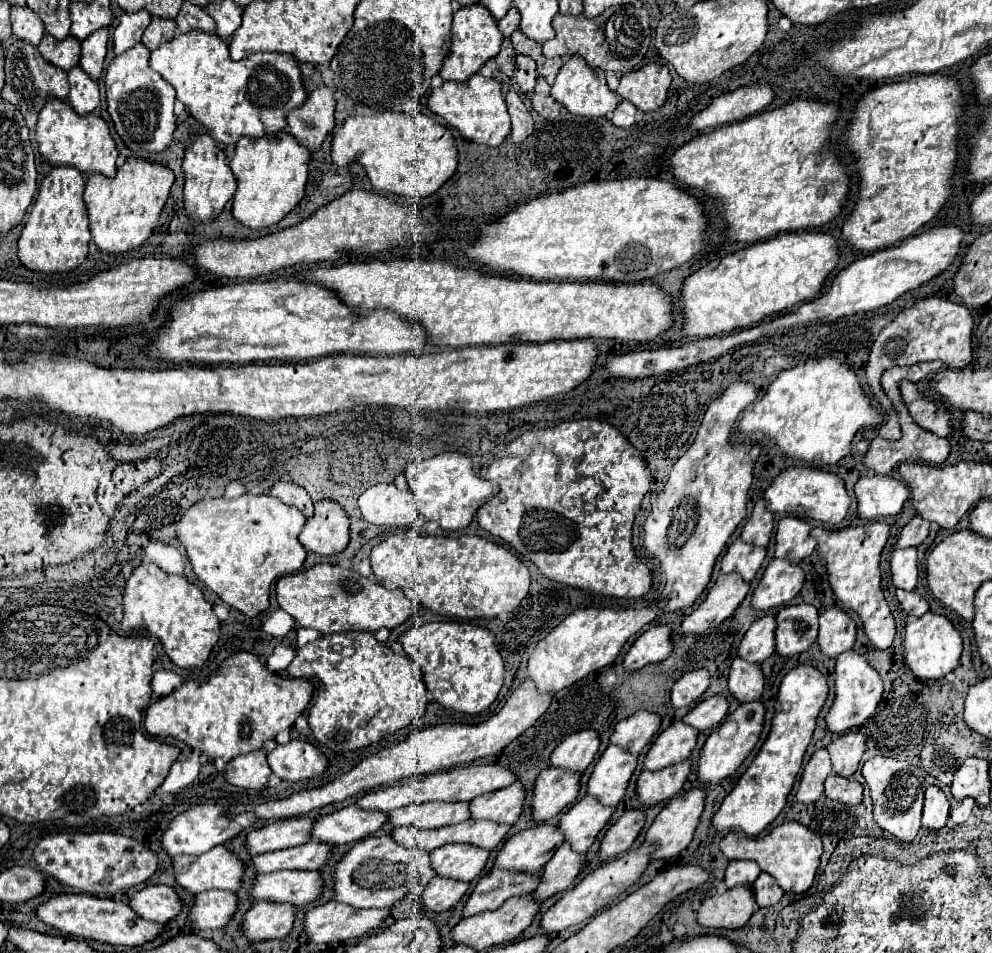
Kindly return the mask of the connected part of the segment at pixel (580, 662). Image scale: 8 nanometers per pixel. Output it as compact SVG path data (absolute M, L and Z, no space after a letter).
M658 605L644 607L644 609L626 609L626 611L614 611L614 609L576 609L570 613L538 647L534 647L530 659L528 659L528 679L532 679L542 693L556 693L578 679L584 679L588 673L598 671L606 665L610 665L624 643L636 635L644 625L654 621L658 615Z

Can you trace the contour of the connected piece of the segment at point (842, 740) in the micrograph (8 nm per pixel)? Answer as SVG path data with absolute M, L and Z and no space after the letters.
M846 733L846 735L836 737L828 745L834 771L842 777L854 775L860 759L862 759L864 745L866 745L866 737L862 733Z

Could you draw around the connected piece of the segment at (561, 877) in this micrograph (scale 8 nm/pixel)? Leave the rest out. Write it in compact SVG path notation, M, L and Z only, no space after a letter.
M562 843L562 847L558 847L558 851L552 855L552 859L542 867L540 883L532 891L532 897L536 901L544 901L554 893L566 891L580 873L582 863L584 853L576 853L570 849L568 843Z

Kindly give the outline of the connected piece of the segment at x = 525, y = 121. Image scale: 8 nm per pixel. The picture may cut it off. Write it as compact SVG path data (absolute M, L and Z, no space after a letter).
M514 91L506 93L506 105L508 105L508 111L510 111L510 119L512 119L510 137L512 137L514 143L520 143L532 133L532 115L526 109L526 105L522 103L520 95L514 93Z

